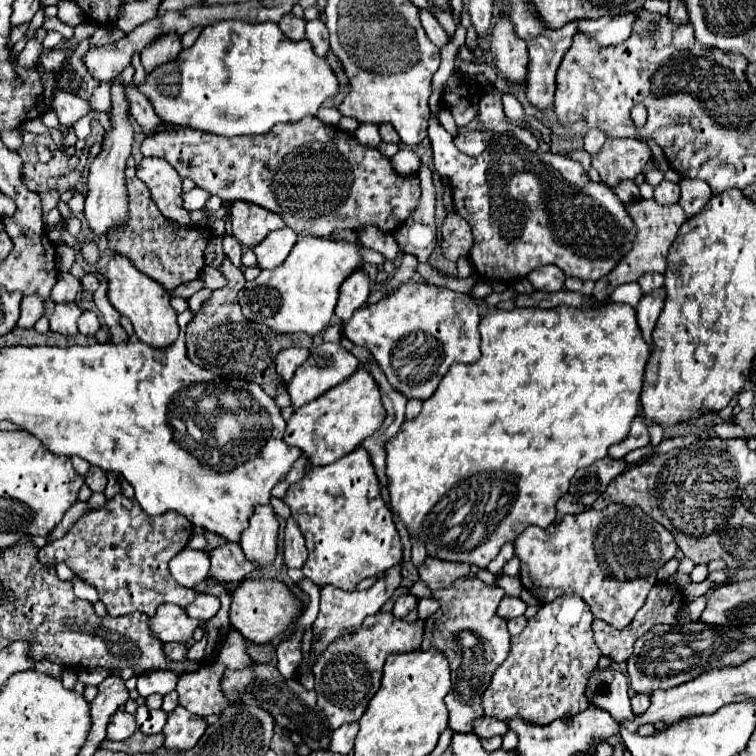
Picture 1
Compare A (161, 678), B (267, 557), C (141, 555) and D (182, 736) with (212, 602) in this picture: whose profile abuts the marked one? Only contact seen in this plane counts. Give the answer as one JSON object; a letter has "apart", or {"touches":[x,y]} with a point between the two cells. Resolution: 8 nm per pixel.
{"A":"apart","B":"apart","C":{"touches":[192,601]},"D":"apart"}

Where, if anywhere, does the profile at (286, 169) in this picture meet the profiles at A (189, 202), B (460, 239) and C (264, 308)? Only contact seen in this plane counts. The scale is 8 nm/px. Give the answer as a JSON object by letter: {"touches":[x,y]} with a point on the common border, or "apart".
{"A":{"touches":[204,189]},"B":"apart","C":{"touches":[316,236]}}

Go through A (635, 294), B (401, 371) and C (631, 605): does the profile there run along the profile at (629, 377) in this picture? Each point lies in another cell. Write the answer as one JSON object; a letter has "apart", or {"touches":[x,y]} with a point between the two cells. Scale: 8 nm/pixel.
{"A":{"touches":[623,303]},"B":{"touches":[460,362]},"C":{"touches":[531,526]}}

